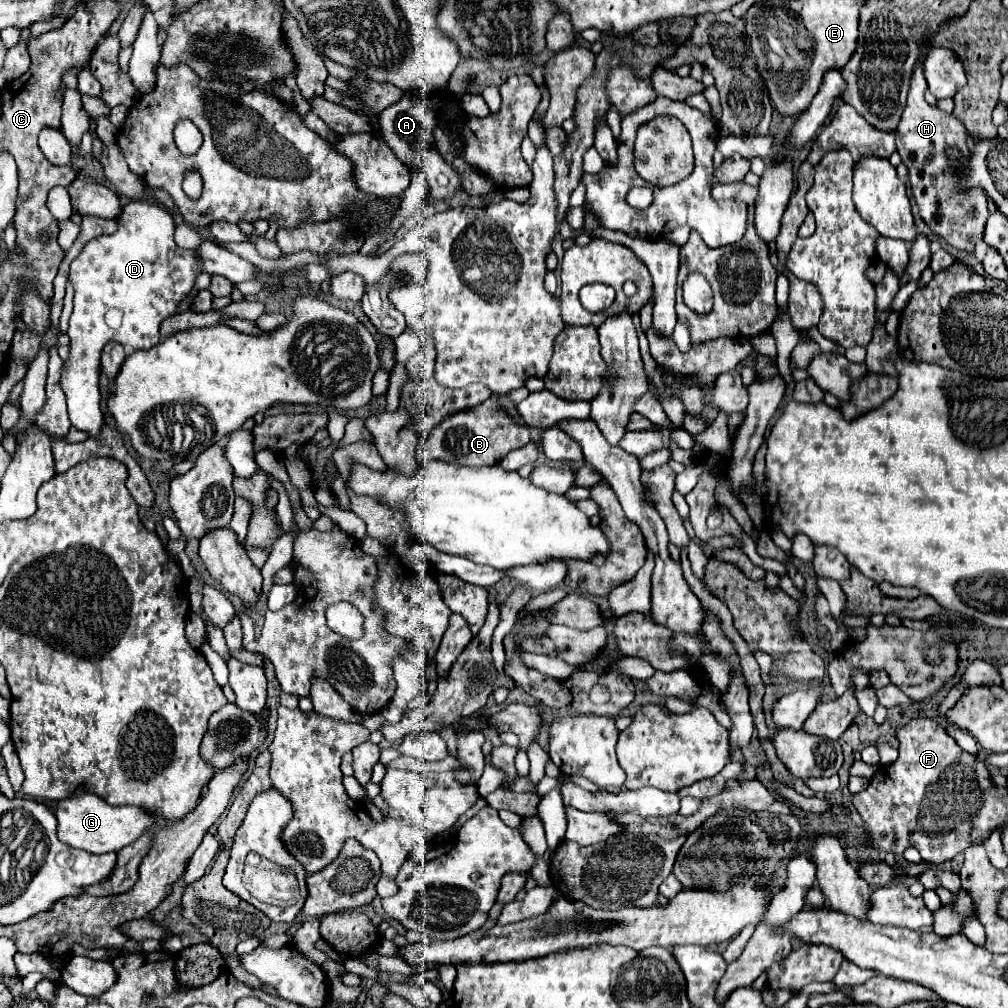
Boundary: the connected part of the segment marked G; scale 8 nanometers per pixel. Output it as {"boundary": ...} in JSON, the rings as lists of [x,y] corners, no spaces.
{"boundary":[[[76,793],[72,799],[64,799],[58,803],[56,809],[58,817],[58,839],[74,849],[82,849],[94,855],[110,853],[110,851],[120,851],[122,847],[134,843],[140,839],[144,833],[148,833],[158,817],[146,809],[134,807],[134,805],[122,805],[122,807],[112,807],[104,799],[92,793]]]}

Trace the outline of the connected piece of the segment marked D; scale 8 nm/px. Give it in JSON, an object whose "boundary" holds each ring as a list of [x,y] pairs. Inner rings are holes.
{"boundary":[[[130,201],[122,215],[126,215],[126,223],[118,223],[114,235],[90,239],[82,253],[72,261],[68,281],[74,289],[74,309],[68,319],[68,337],[70,337],[70,355],[66,363],[62,363],[60,387],[68,399],[70,421],[76,429],[88,431],[90,437],[100,433],[104,425],[104,415],[100,409],[100,355],[106,343],[116,341],[120,345],[130,345],[134,351],[148,351],[158,343],[160,323],[168,319],[176,305],[192,291],[196,277],[200,275],[200,261],[196,251],[186,251],[176,247],[174,243],[174,221],[172,215],[156,203],[148,201]]]}

